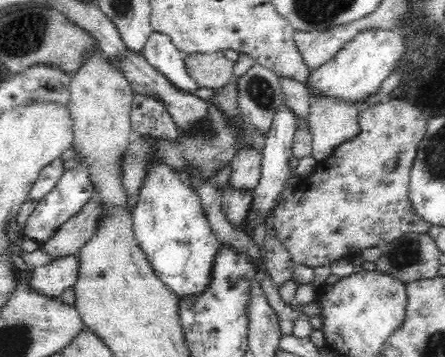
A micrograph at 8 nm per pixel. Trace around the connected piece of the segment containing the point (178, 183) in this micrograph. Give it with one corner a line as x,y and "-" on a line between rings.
151,163
136,206
131,208
133,229
153,273
177,298
198,296
212,282
215,254
221,242
204,215
195,190
169,166

